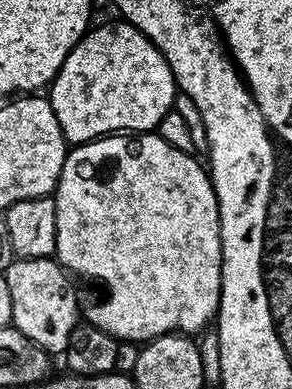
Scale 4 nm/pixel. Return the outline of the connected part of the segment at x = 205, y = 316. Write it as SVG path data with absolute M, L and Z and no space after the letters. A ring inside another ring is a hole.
M111 134L90 141L89 144L73 145L66 153L66 161L60 170L58 186L52 193L56 206L56 259L63 268L82 277L85 272L98 272L98 276L106 276L110 284L114 284L114 300L106 304L106 308L94 308L85 319L100 330L104 330L119 342L149 342L158 336L166 336L170 332L179 334L201 333L205 324L215 319L218 314L218 303L222 293L222 239L220 238L220 214L218 199L214 193L214 183L210 180L209 171L198 165L197 155L176 150L176 146L168 146L158 134L138 134L138 144L126 144L126 134ZM110 156L118 160L118 172L114 172L114 180L110 176L102 176L102 164L110 164Z

